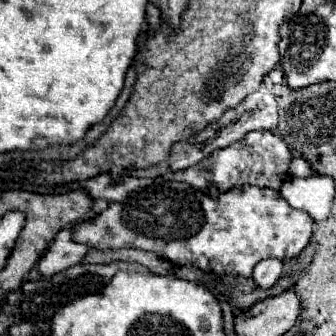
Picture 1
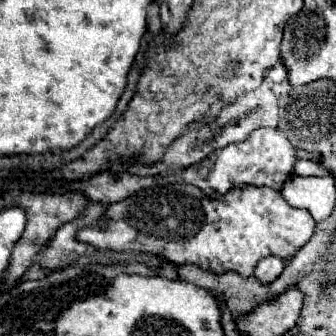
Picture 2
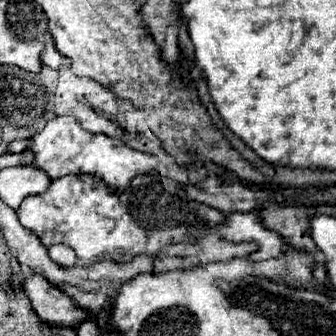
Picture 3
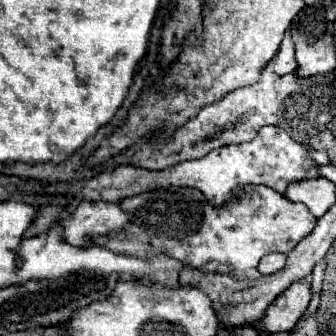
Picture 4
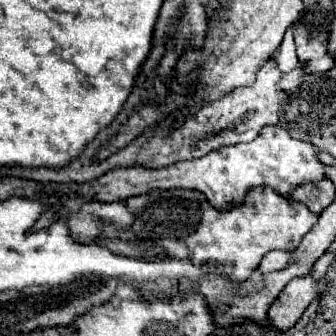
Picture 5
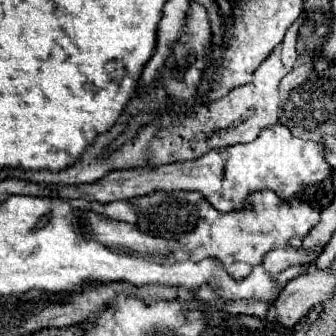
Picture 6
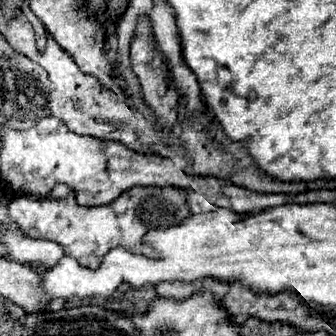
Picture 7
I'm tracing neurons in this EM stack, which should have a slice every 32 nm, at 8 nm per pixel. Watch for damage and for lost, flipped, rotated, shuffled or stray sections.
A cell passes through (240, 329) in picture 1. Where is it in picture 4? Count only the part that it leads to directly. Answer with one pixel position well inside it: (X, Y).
(284, 315)

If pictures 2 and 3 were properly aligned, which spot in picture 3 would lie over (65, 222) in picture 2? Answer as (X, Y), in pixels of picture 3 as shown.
(273, 233)

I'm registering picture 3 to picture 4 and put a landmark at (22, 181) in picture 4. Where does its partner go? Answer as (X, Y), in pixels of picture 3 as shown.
(316, 192)

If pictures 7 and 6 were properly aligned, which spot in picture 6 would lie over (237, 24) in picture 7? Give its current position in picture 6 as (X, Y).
(104, 17)

